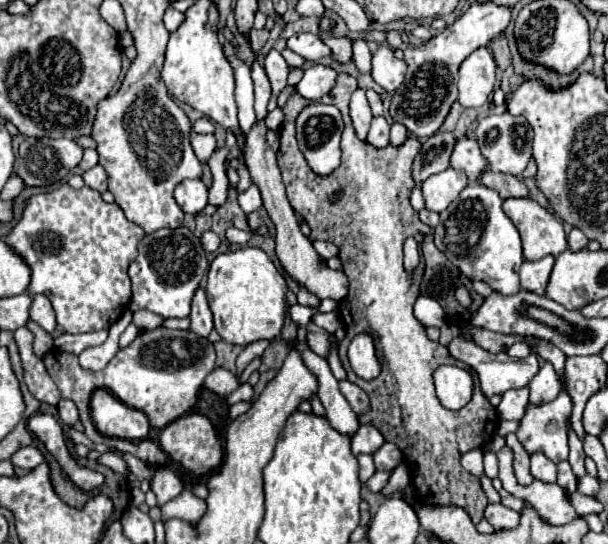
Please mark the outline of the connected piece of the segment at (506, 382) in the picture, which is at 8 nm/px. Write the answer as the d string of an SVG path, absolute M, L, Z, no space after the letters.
M455 337L449 345L447 345L449 353L467 363L473 371L477 371L479 383L481 383L481 393L485 397L493 397L493 395L503 395L509 389L519 389L519 387L527 387L529 381L537 375L539 371L539 363L537 363L537 355L531 353L525 359L513 359L507 353L499 353L499 355L491 355L485 349L481 349L477 343L473 343L471 339L463 339L463 337Z

